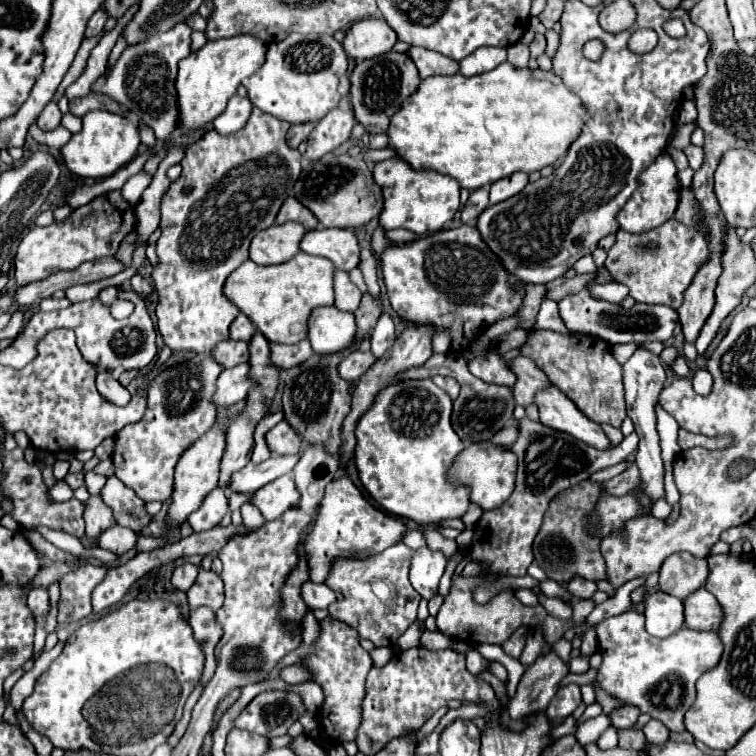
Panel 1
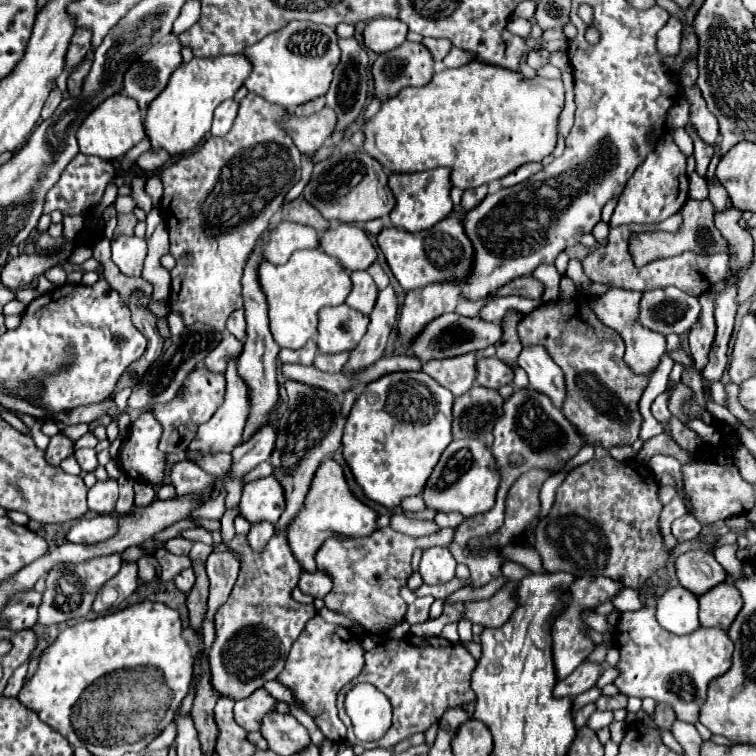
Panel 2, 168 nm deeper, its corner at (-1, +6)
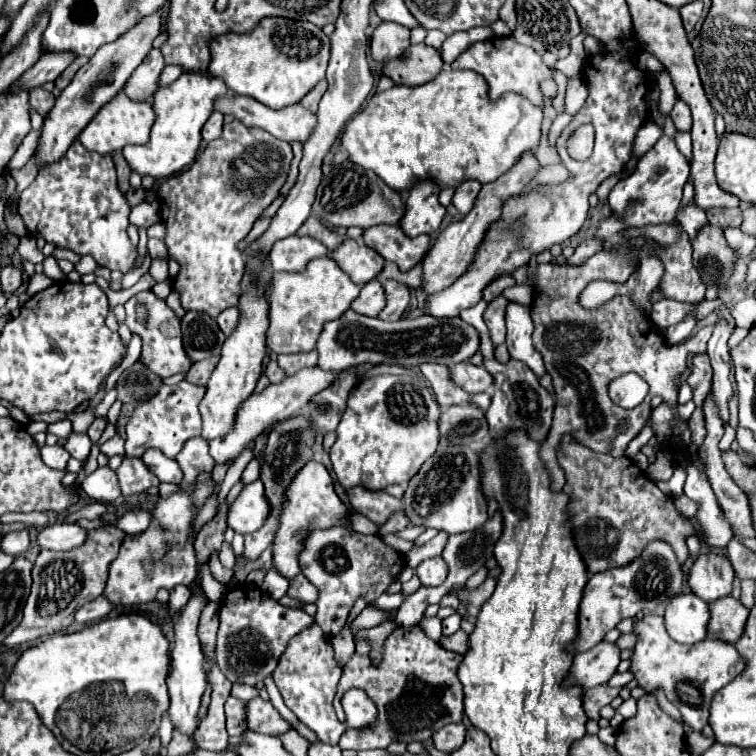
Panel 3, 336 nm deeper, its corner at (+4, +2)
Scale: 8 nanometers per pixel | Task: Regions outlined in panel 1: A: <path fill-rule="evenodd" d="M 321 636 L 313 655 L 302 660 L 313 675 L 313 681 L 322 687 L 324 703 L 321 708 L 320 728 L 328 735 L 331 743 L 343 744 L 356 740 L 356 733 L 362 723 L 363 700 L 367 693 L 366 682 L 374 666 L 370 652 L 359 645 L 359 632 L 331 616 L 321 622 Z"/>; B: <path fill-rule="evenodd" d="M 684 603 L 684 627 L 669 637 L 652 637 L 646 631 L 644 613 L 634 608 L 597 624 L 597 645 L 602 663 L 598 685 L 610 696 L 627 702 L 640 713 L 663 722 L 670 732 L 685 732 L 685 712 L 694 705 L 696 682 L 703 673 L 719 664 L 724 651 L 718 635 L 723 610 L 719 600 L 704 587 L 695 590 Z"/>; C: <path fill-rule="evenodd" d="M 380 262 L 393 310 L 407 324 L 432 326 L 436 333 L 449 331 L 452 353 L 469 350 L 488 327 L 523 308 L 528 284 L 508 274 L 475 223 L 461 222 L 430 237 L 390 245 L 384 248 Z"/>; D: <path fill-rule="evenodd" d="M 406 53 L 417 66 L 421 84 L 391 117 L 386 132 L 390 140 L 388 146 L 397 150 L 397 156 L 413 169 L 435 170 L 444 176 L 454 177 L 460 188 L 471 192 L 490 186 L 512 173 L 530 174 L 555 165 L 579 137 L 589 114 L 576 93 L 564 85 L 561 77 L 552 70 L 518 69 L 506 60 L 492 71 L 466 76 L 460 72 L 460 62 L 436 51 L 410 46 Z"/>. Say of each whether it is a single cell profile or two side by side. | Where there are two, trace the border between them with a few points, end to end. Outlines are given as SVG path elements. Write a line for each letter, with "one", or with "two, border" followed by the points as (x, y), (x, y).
A: one
B: two, border (684, 626), (698, 630), (714, 629), (717, 632)
C: one
D: two, border (459, 72), (426, 76), (421, 80)

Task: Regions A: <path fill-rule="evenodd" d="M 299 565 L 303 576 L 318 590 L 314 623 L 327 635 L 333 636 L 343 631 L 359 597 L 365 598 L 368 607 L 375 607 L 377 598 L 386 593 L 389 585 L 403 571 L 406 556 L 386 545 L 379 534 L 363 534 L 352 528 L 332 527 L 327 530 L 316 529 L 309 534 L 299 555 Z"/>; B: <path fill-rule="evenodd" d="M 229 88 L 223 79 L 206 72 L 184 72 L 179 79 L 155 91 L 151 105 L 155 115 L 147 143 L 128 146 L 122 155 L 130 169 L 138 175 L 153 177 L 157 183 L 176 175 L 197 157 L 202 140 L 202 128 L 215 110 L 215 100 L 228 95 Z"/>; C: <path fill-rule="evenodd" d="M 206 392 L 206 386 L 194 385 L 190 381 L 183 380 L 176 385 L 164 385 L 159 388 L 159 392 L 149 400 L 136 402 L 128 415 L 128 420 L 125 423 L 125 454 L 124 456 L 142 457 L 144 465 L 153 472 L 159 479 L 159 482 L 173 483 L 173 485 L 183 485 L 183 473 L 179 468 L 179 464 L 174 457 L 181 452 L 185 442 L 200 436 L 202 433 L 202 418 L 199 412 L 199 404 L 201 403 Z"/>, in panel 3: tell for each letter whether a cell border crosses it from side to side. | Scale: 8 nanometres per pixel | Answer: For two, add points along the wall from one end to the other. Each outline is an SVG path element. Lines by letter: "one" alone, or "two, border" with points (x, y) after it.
A: one
B: one
C: two, border (142, 456), (149, 448), (155, 448), (167, 457), (174, 458)

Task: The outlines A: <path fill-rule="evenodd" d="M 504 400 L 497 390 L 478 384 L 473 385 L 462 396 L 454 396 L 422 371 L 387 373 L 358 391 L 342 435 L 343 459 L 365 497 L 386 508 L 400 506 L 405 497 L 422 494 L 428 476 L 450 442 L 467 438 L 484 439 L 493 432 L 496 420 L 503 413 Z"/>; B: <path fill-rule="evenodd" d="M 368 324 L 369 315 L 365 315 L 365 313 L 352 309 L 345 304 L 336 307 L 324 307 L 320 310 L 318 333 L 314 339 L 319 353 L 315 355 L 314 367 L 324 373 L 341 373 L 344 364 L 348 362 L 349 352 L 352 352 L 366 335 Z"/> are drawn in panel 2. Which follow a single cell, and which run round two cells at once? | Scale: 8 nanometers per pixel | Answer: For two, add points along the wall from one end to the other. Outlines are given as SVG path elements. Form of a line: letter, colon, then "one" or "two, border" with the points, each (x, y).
A: two, border (455, 396), (451, 407), (450, 430), (453, 439)
B: two, border (319, 352), (334, 353), (348, 352)

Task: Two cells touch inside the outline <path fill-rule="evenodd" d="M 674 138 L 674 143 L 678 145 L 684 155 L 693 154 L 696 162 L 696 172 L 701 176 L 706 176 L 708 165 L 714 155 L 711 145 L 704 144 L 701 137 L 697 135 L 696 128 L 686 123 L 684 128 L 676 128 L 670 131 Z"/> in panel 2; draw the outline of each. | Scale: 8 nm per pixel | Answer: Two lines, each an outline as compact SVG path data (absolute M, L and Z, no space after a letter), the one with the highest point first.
M686 123L684 129L686 129L688 135L692 138L693 141L693 157L696 162L696 172L701 176L706 176L706 171L708 165L710 165L710 160L714 155L714 149L711 145L704 144L701 137L697 135L696 128L689 123Z
M676 128L670 132L674 138L674 143L678 145L678 148L680 148L680 151L682 151L684 155L689 156L690 154L693 154L693 141L686 129Z

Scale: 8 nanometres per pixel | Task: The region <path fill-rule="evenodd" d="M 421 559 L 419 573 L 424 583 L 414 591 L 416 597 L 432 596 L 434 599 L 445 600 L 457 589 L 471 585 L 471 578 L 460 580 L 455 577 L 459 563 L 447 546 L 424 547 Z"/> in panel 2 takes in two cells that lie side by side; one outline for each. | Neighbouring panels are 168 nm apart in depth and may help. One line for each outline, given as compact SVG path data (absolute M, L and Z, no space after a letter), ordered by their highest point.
M447 546L424 547L421 559L419 573L427 585L444 584L454 579L459 563Z
M454 577L454 579L444 584L427 585L427 583L422 583L422 585L414 591L414 595L418 598L432 596L434 599L445 600L448 598L448 595L457 591L457 589L470 585L471 578L468 578L468 580L460 580L458 577Z

